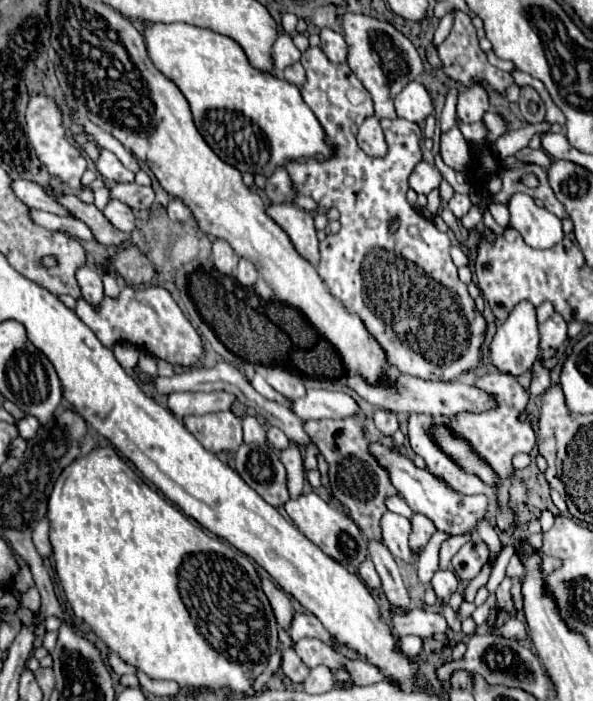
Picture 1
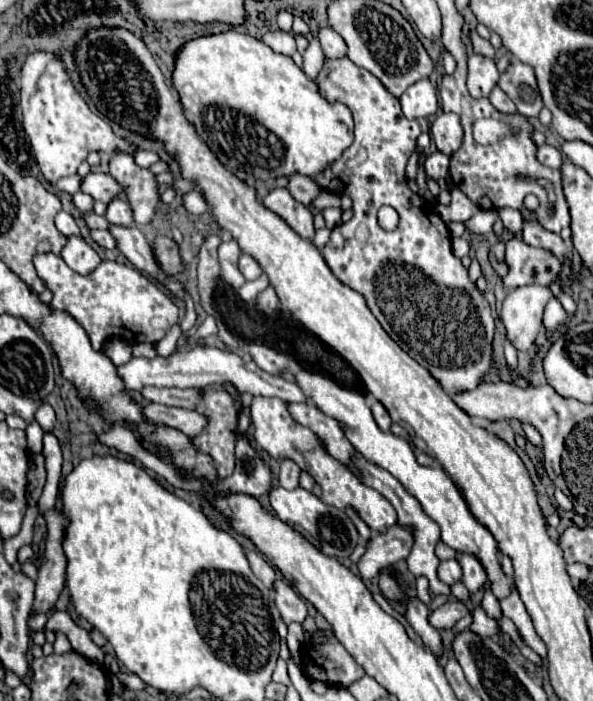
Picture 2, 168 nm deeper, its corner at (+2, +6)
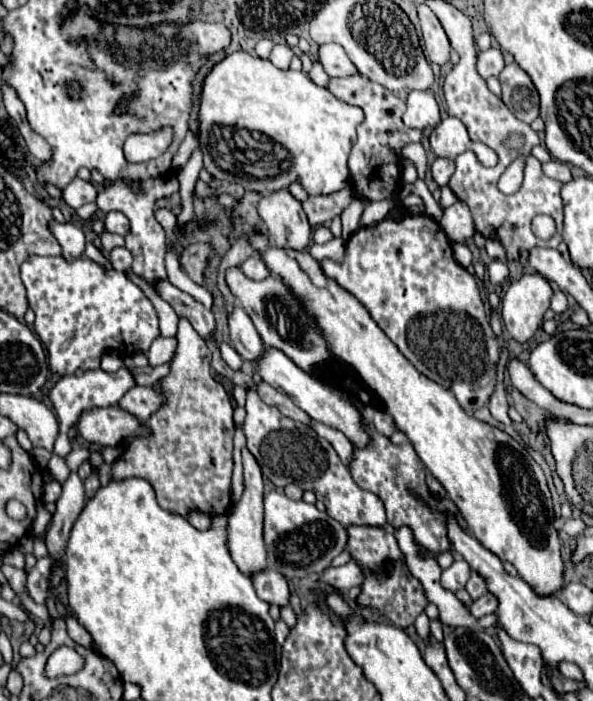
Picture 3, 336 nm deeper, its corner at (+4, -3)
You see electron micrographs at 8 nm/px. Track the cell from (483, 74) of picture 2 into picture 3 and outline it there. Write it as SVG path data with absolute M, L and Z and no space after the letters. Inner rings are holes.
M489 48L477 54L477 72L481 78L491 78L491 76L499 76L503 70L503 54L501 50Z

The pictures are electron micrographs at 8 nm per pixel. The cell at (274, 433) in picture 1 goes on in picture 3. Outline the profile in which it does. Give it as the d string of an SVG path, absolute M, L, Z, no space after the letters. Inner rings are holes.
M255 390L247 392L245 410L247 410L247 418L245 418L245 424L243 424L243 432L245 432L245 438L247 438L247 448L255 456L255 460L259 462L265 478L269 478L279 488L283 488L287 484L297 484L301 490L313 490L315 494L319 494L323 498L327 514L331 518L339 520L343 526L383 526L383 528L391 528L391 526L387 526L385 506L383 506L381 498L355 484L355 480L351 478L351 472L343 466L343 462L335 454L333 446L327 440L319 438L311 426L305 426L301 422L295 424L289 418L281 416L279 410L275 410L273 406L267 406Z

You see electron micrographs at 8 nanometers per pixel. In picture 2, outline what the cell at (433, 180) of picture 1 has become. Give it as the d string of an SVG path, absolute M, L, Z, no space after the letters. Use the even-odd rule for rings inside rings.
M441 151L431 153L425 161L425 171L427 171L427 177L433 177L433 179L447 177L449 175L449 157Z

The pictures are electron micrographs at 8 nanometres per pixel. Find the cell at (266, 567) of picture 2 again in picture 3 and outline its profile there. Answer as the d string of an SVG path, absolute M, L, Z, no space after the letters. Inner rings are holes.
M243 448L243 468L245 468L245 492L243 498L229 512L229 552L237 568L245 574L257 574L259 570L267 570L267 550L263 542L263 474L253 454Z

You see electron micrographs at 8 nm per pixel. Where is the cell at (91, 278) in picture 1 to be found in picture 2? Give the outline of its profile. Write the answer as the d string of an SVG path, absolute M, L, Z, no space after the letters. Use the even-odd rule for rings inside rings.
M81 235L67 237L67 245L63 247L61 257L77 273L89 273L89 269L95 269L101 263L95 249Z

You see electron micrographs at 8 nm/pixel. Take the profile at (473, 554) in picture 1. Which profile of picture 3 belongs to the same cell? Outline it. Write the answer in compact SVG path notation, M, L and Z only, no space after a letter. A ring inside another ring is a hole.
M471 572L471 578L469 578L469 582L467 582L465 590L469 592L469 596L471 596L473 600L481 598L481 596L483 596L483 594L487 592L487 588L485 588L485 582L483 582L483 578L481 578L479 574L475 574L475 572Z

